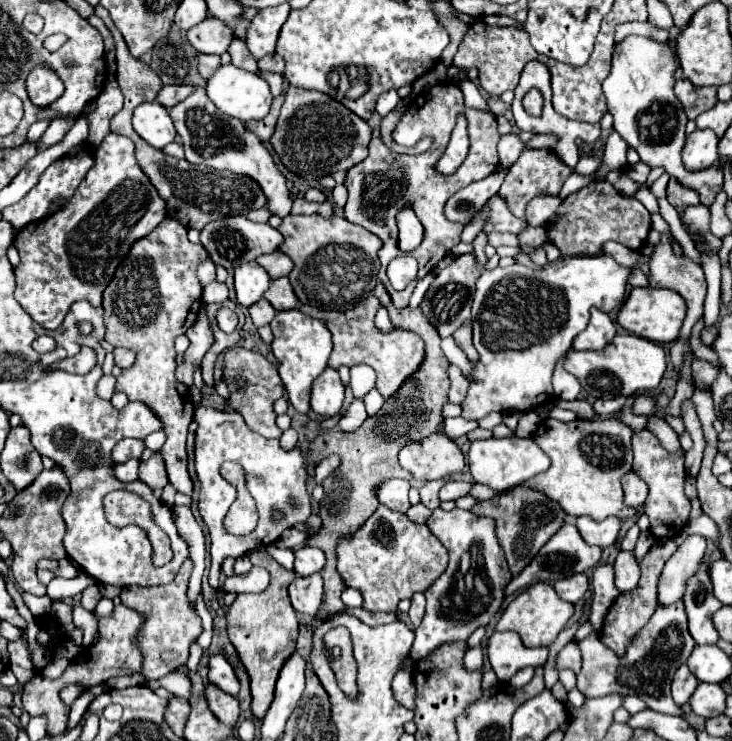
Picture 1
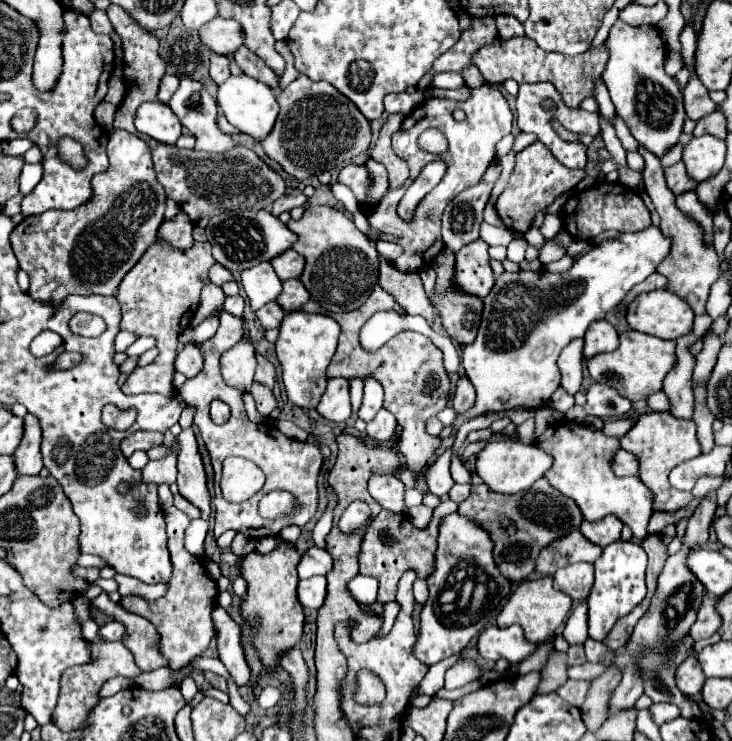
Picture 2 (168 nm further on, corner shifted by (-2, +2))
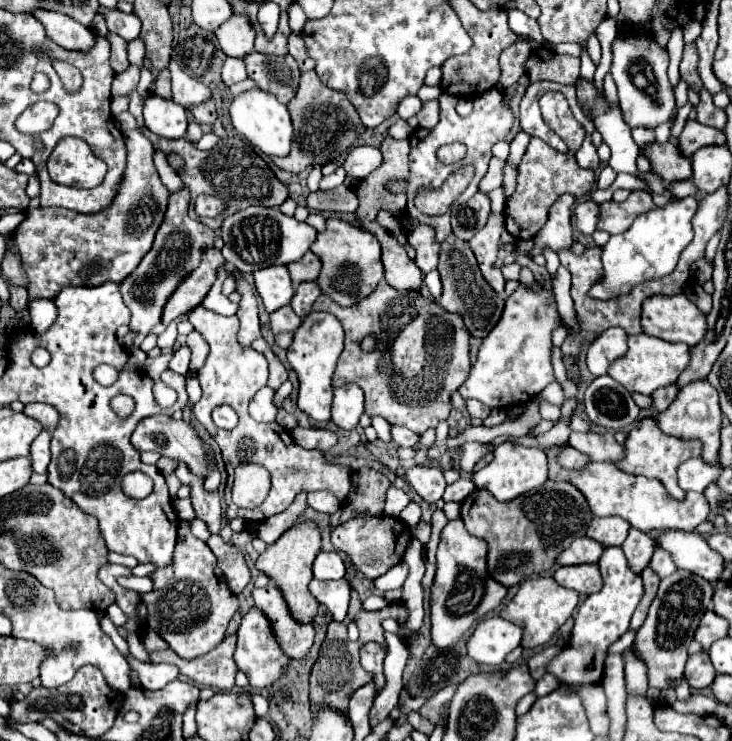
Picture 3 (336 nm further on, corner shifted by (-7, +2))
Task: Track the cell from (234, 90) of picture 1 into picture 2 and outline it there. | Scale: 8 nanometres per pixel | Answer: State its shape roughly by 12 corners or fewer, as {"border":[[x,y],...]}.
{"border":[[230,76],[218,106],[232,126],[262,142],[274,128],[274,92]]}

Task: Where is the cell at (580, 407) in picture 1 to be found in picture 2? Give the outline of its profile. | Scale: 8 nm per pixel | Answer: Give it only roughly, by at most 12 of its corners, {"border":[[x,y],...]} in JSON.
{"border":[[560,386],[550,398],[550,406],[566,412],[574,406],[574,396]]}

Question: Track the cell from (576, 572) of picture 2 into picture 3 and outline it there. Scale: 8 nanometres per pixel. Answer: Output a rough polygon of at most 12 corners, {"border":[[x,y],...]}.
{"border":[[597,564],[561,566],[553,578],[581,596],[601,590]]}

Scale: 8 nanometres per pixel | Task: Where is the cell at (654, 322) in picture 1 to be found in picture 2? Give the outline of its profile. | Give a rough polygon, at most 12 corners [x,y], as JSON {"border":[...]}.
{"border":[[668,290],[640,294],[626,310],[630,328],[676,340],[694,312]]}

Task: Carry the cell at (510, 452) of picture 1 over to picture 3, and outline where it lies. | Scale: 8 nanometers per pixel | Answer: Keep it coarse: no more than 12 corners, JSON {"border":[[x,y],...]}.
{"border":[[505,442],[473,474],[509,502],[545,484],[543,450]]}

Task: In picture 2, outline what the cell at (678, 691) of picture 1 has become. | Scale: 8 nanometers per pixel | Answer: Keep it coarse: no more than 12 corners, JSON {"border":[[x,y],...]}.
{"border":[[690,654],[676,668],[676,686],[696,696],[706,682],[700,662]]}

